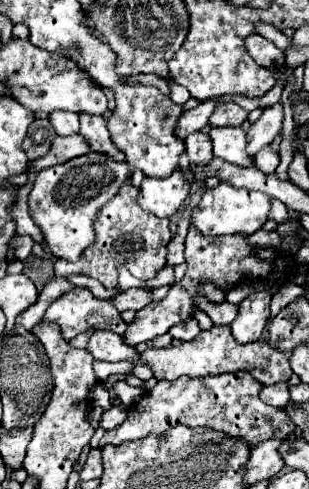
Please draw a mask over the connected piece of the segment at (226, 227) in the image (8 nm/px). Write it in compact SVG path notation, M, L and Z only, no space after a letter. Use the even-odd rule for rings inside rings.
M219 182L219 186L207 190L195 208L193 226L207 236L223 236L223 234L253 234L267 222L267 214L271 210L271 198L267 194L259 194L245 188L227 186L227 182Z

